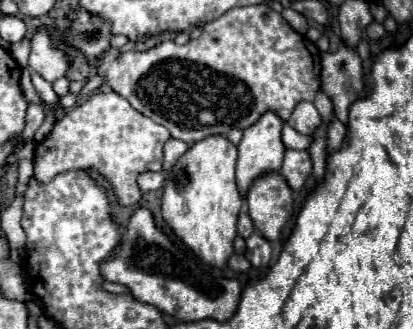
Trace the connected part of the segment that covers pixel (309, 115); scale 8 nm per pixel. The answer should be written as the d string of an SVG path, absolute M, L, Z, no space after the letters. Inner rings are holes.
M300 102L294 108L288 124L294 130L298 130L300 134L314 134L322 126L322 118L320 118L320 114L312 102Z

